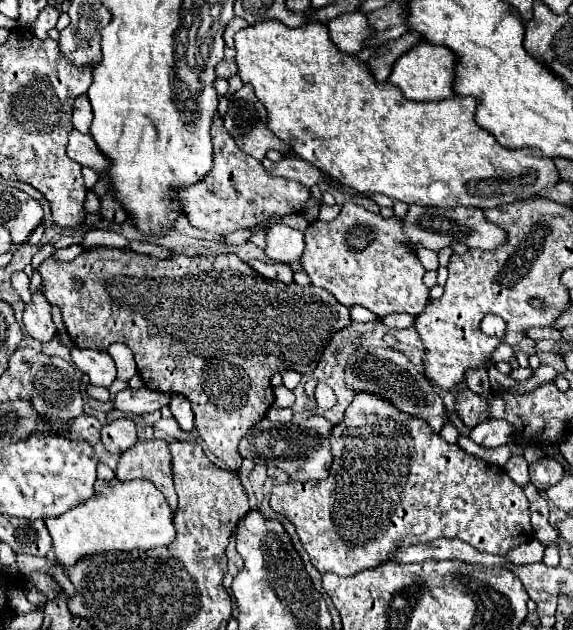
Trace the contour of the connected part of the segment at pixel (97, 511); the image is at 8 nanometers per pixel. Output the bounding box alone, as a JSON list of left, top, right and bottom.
[46,477,176,567]

